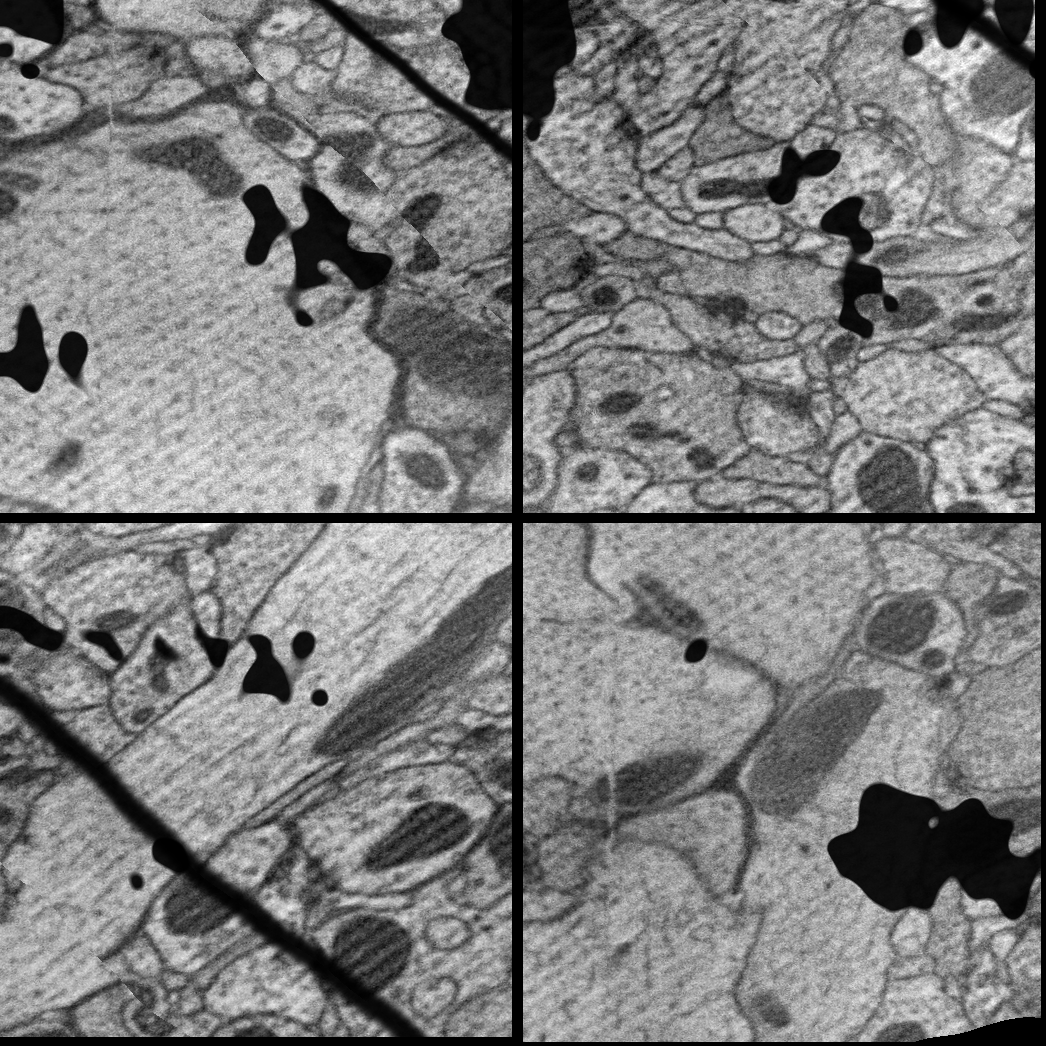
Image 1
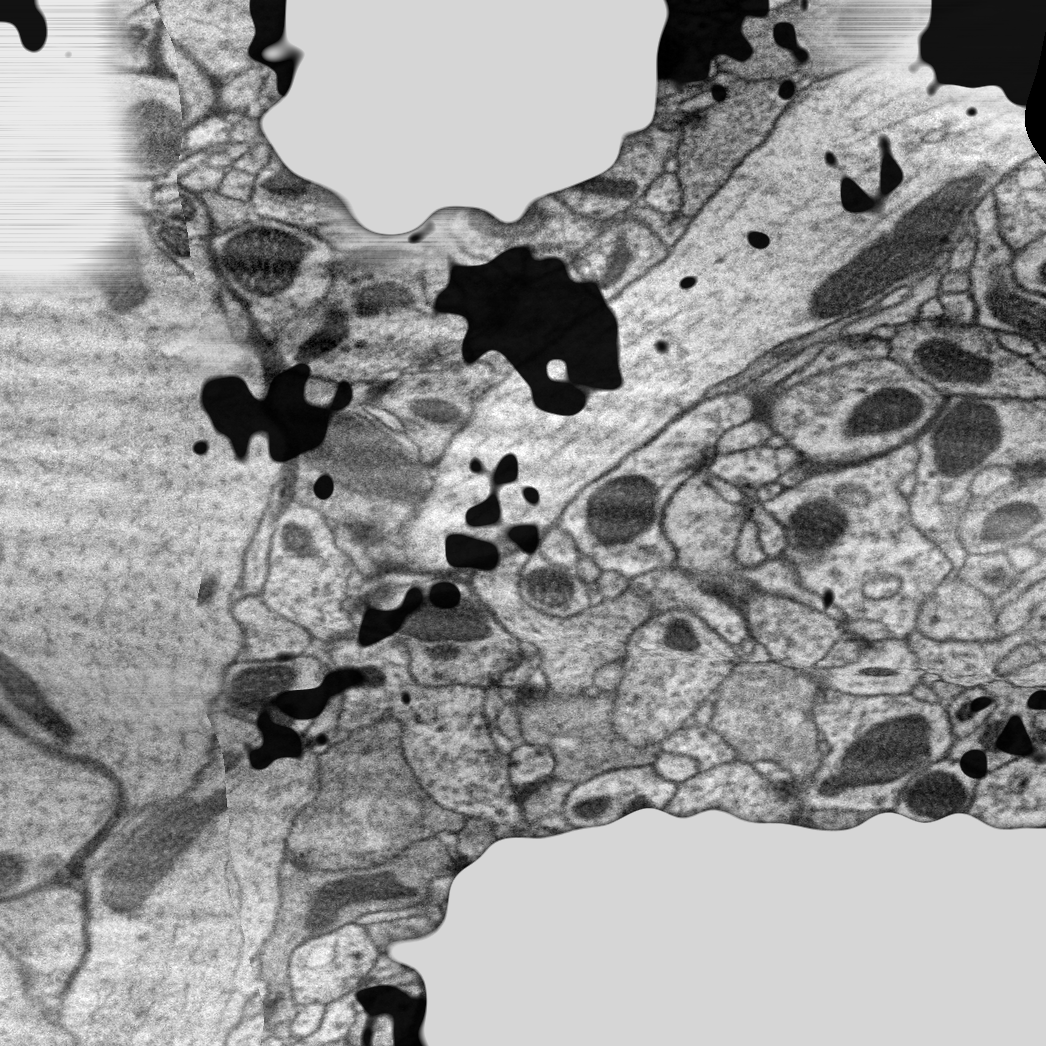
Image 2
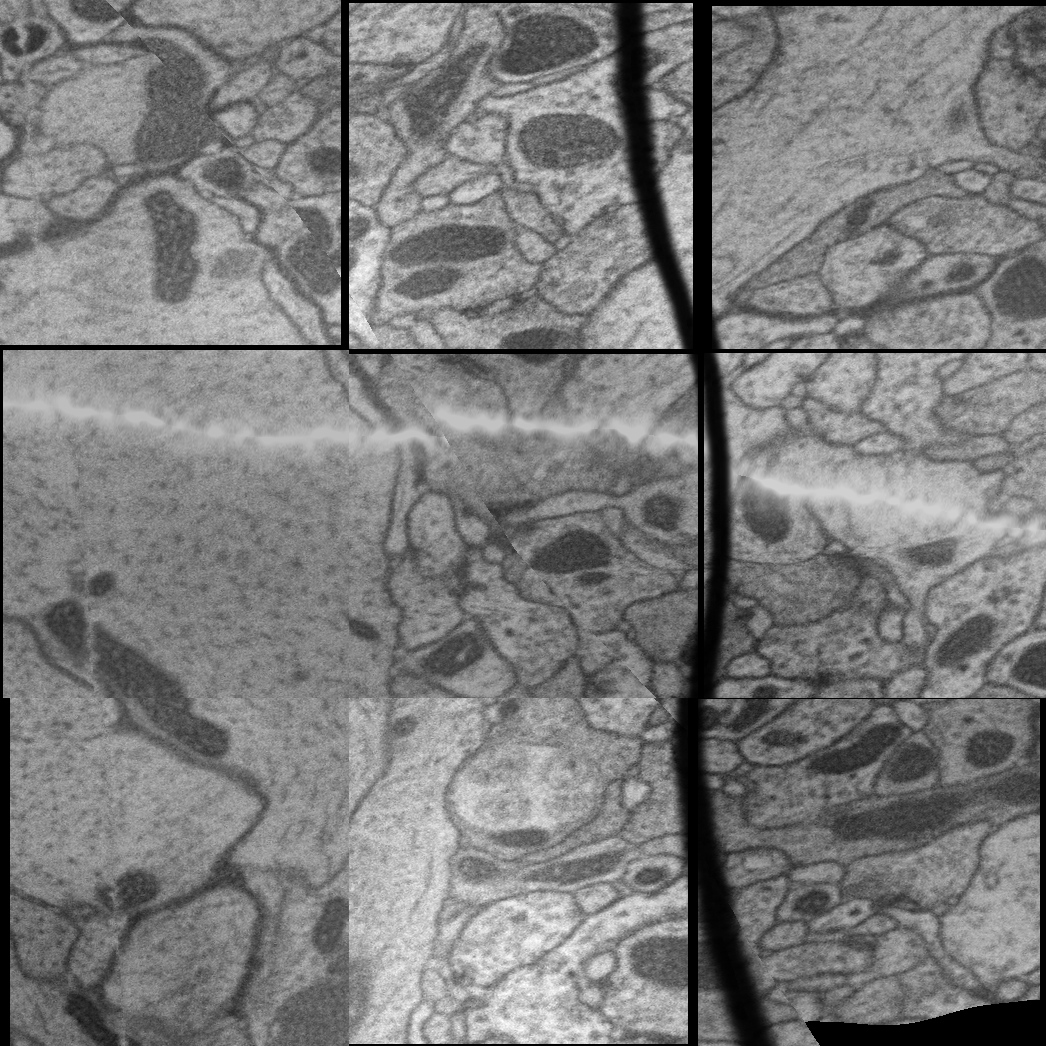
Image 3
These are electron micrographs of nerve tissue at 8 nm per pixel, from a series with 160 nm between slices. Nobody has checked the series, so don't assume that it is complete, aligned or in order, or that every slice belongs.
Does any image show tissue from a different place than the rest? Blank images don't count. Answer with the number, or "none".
none

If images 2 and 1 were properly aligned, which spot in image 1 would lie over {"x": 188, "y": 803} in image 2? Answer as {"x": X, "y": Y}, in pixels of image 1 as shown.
{"x": 845, "y": 704}

